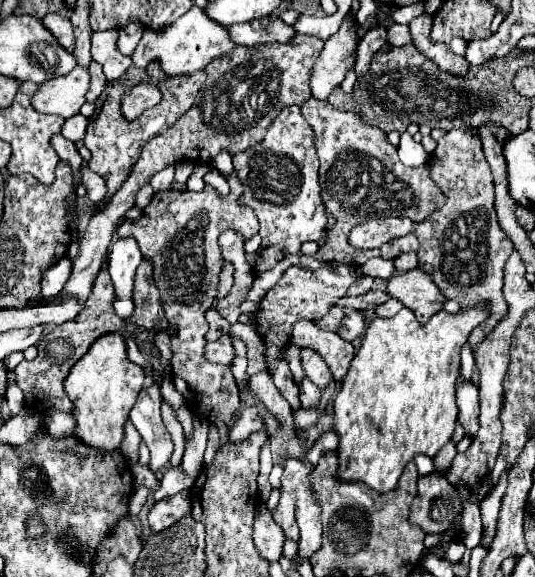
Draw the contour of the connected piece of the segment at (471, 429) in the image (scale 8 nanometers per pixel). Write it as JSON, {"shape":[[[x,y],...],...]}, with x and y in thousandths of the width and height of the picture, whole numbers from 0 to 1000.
{"shape":[[[854,657],[854,705],[858,705],[858,730],[865,733],[869,747],[888,757],[895,744],[895,674],[884,667],[880,657]]]}

